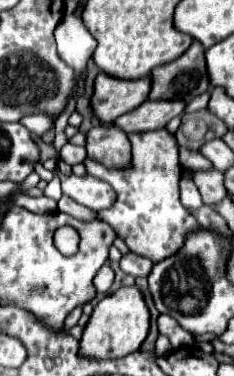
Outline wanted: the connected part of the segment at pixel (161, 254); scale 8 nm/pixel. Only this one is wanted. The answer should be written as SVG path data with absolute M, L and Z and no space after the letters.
M157 129L131 133L129 141L133 145L131 169L111 171L91 159L85 159L83 163L89 175L107 181L117 193L117 203L105 211L99 211L99 219L107 221L131 251L151 259L153 263L159 263L175 255L185 245L187 233L199 231L199 223L179 203L179 179L183 169L179 163L179 145L175 135L167 129Z

